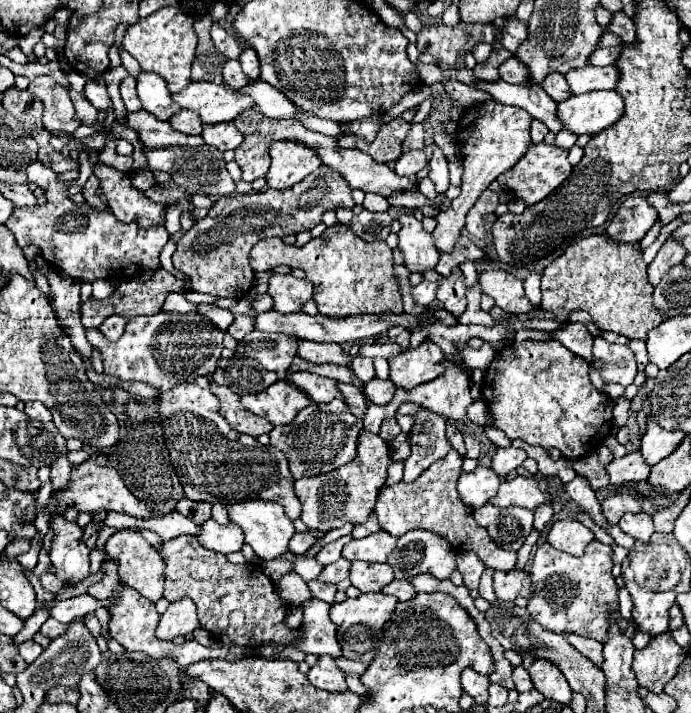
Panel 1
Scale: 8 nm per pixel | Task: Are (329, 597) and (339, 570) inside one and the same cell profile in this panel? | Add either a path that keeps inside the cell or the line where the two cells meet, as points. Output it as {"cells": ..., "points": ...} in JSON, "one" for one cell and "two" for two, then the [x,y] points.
{"cells":"two","points":[[317,579],[322,580],[322,582],[325,583],[332,583],[333,585],[336,585]]}

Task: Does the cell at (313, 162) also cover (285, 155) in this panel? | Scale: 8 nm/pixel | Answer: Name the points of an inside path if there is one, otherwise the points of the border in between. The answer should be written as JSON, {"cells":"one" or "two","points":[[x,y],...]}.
{"cells":"one","points":[[299,153]]}

